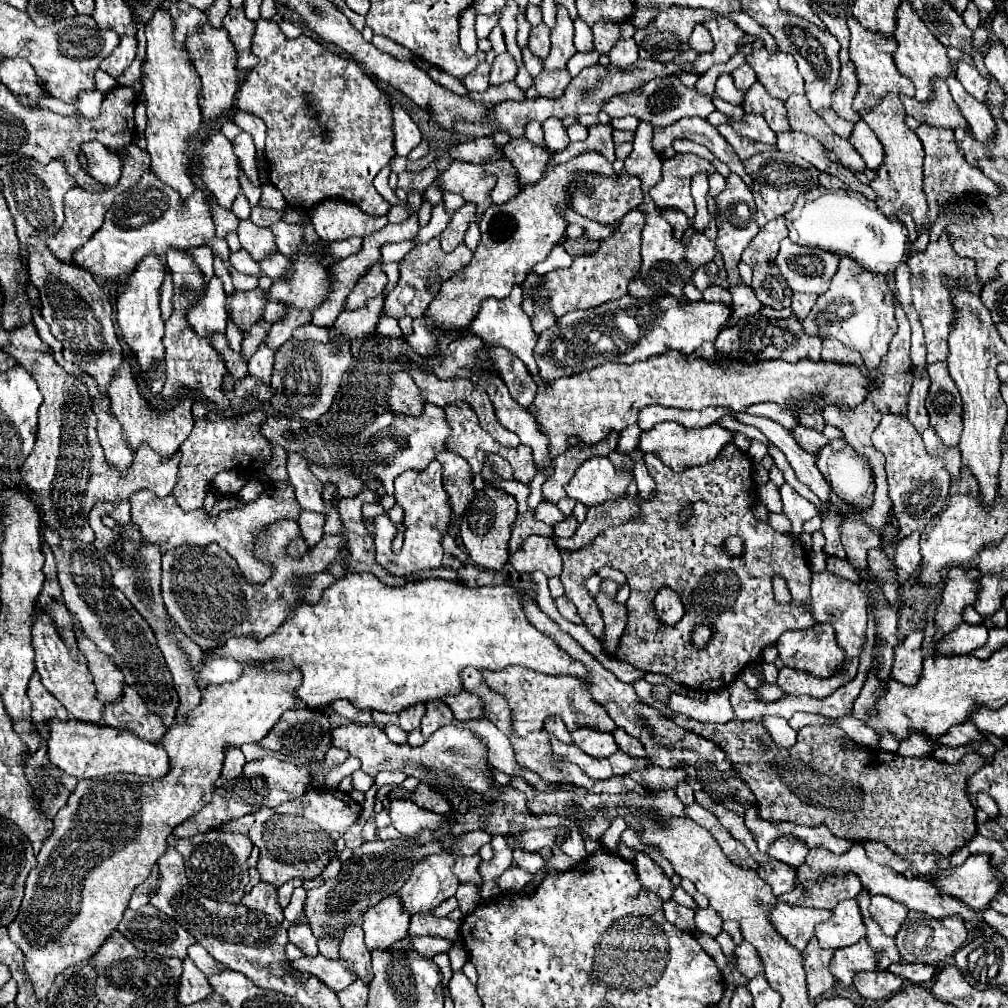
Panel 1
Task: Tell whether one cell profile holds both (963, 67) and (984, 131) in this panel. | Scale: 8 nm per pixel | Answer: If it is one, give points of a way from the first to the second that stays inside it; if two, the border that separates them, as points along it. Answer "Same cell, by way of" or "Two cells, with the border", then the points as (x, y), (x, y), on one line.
Two cells, with the border (956, 77), (960, 81), (960, 84), (962, 84), (962, 86), (968, 91), (968, 94), (974, 96), (976, 100), (986, 101)

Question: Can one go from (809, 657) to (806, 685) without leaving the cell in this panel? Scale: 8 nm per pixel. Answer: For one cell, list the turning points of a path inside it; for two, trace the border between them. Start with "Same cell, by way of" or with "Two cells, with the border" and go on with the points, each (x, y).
Two cells, with the border (784, 667), (800, 670), (800, 672), (807, 672), (809, 675), (821, 679), (829, 678), (830, 676), (838, 674), (838, 672), (840, 671)

